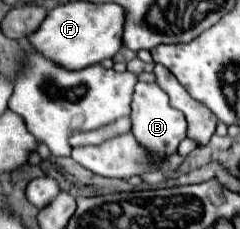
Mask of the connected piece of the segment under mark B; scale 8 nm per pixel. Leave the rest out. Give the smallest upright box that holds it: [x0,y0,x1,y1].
[130,83,186,155]

